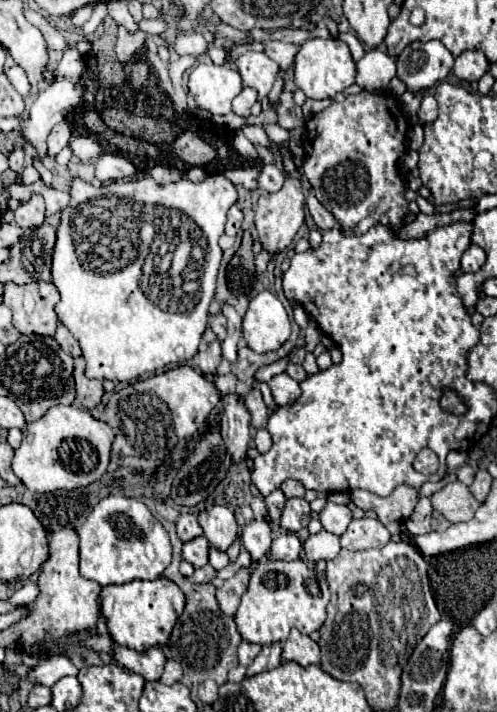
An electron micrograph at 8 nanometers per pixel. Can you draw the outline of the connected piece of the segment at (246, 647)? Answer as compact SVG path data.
M242 640L240 648L238 648L238 658L240 658L240 664L242 664L242 666L250 666L250 664L252 664L252 660L258 656L260 648L262 648L260 644L252 644L252 642Z

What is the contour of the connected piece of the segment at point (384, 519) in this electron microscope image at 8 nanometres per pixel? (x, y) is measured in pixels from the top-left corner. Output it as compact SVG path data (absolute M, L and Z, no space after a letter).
M400 484L386 498L376 496L368 490L352 490L350 498L358 508L362 508L364 512L374 512L382 524L388 524L388 522L408 520L408 514L414 512L414 508L420 500L420 494L418 494L418 488Z

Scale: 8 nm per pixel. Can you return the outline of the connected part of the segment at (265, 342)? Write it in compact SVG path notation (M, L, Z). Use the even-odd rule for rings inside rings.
M262 290L244 314L244 340L254 352L272 352L290 336L290 320L276 294Z

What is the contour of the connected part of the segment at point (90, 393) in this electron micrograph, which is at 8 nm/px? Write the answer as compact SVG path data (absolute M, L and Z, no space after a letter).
M74 358L74 380L76 380L76 402L84 408L94 408L100 404L104 394L100 380L90 380L84 376L84 358Z

